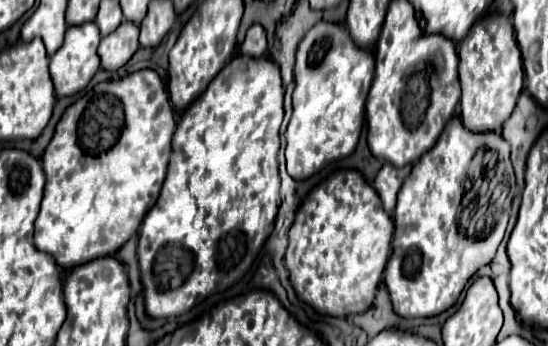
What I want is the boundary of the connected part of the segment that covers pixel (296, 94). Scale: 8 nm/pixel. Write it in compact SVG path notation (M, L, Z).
M321 21L301 39L294 67L293 117L285 131L287 173L293 179L309 179L327 163L349 157L355 151L373 73L373 55L359 49L343 25Z

